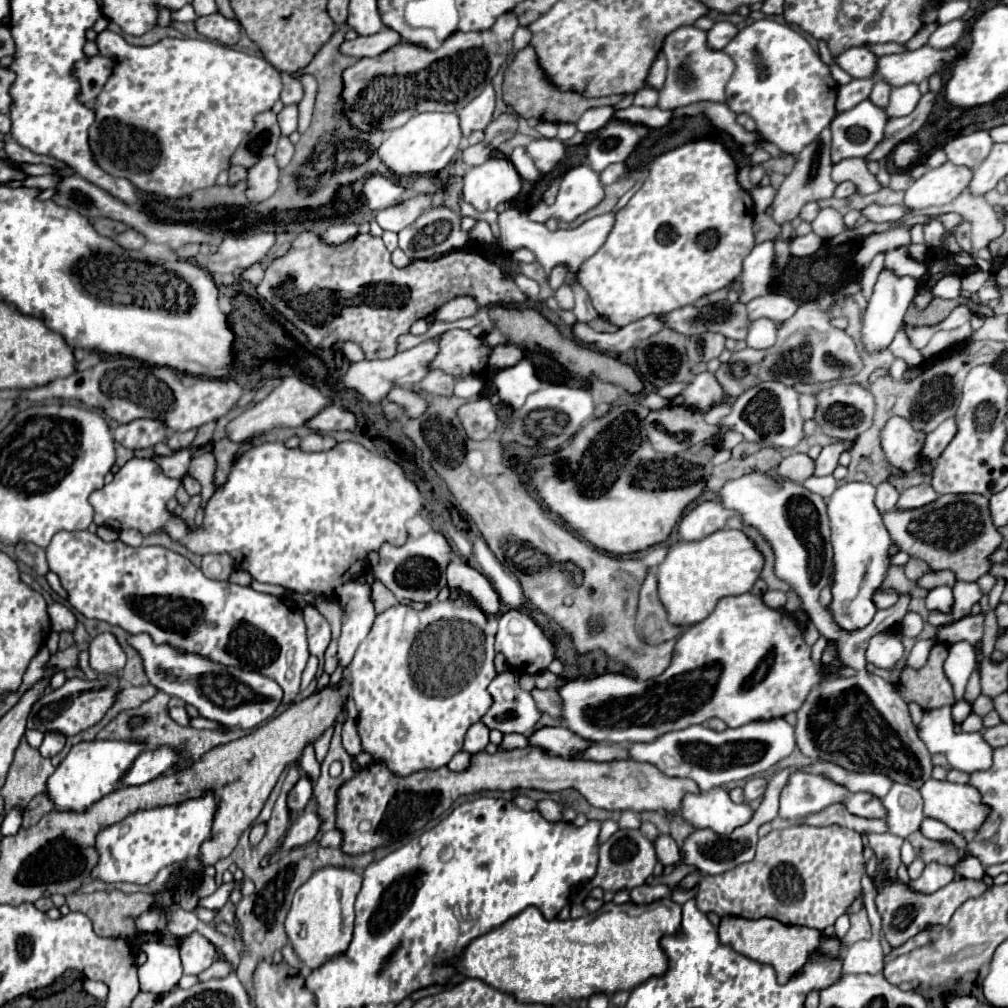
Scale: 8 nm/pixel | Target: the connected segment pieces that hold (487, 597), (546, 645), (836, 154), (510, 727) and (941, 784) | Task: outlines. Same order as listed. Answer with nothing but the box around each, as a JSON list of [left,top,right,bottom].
[[448,558,500,614],[496,610,554,674],[832,100,888,162],[482,674,542,734],[920,780,990,834]]

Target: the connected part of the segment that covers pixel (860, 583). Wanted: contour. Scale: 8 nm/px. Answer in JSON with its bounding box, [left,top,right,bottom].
[826,482,892,630]

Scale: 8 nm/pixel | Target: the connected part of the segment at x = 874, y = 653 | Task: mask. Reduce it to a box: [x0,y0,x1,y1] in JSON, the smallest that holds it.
[866,628,904,670]

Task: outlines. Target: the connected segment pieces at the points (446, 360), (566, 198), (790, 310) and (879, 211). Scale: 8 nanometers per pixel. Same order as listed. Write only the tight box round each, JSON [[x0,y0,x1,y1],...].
[[430,330,492,380],[544,166,604,222],[748,294,798,322],[862,204,910,222]]

